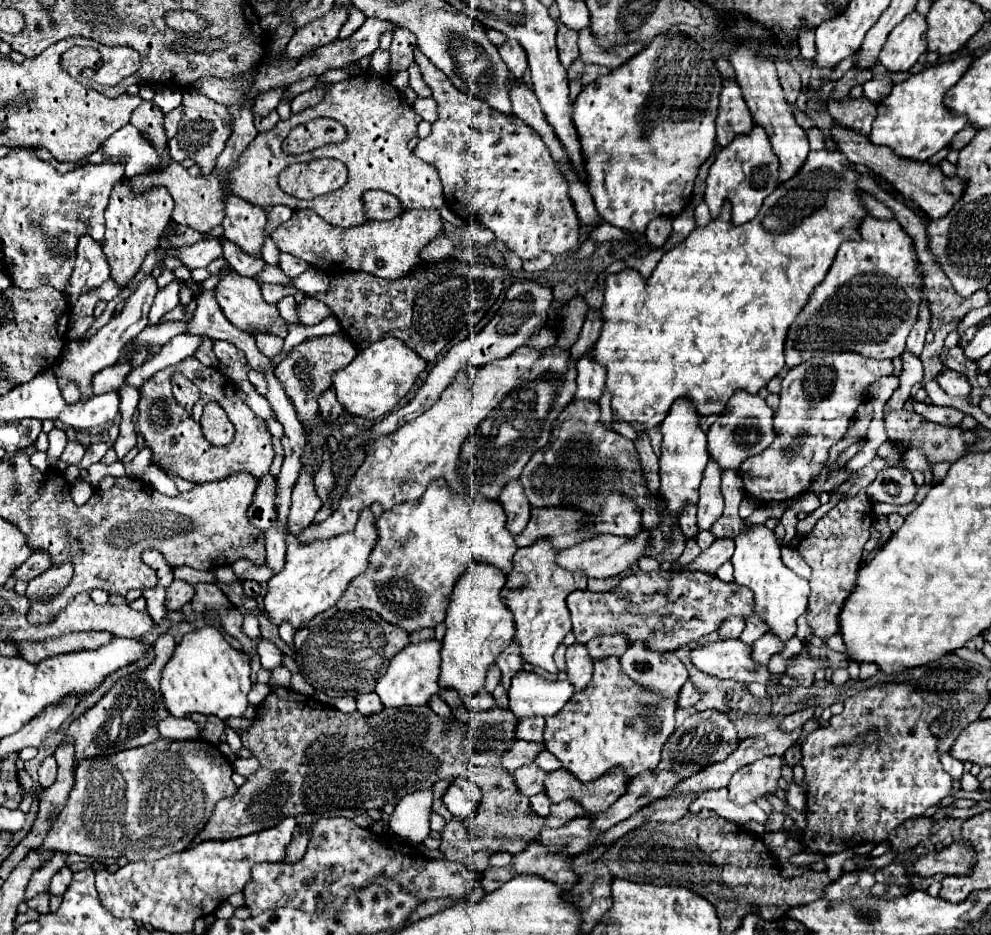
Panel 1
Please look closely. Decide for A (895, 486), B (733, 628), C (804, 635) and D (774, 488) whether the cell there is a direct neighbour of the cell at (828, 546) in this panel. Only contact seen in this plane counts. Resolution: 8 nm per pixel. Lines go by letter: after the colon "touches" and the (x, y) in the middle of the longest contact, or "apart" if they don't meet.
A: touches (867, 495)
B: apart
C: touches (808, 624)
D: apart

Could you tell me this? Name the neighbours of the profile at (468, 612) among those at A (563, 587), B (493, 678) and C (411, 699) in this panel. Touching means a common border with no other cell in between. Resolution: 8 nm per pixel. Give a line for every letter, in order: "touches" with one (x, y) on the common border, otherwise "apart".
A: touches (508, 608)
B: touches (486, 674)
C: touches (440, 665)

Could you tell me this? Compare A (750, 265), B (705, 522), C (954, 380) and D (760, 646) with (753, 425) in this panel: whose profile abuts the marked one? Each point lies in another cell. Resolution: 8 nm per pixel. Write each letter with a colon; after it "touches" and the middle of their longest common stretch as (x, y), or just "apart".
A: touches (734, 394)
B: touches (716, 463)
C: apart
D: apart

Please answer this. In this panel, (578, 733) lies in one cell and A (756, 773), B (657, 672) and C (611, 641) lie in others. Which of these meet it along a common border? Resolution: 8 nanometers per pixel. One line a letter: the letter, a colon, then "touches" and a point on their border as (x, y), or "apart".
A: apart
B: touches (642, 686)
C: touches (607, 657)

